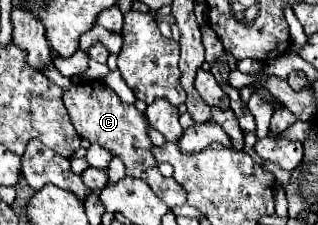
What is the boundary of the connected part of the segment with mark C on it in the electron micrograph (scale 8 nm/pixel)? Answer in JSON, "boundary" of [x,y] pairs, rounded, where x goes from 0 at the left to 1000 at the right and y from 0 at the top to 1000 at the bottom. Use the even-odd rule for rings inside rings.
{"boundary":[[[277,356],[252,373],[226,373],[220,400],[201,409],[201,462],[220,507],[220,533],[239,569],[239,587],[283,622],[289,640],[314,640],[340,676],[377,693],[396,738],[396,773],[421,791],[447,791],[465,809],[465,827],[484,844],[484,862],[528,916],[579,916],[585,907],[585,853],[547,791],[516,791],[497,756],[497,720],[478,676],[478,622],[465,604],[465,533],[447,498],[428,489],[421,462],[390,462],[352,391],[340,391],[327,364]]]}

